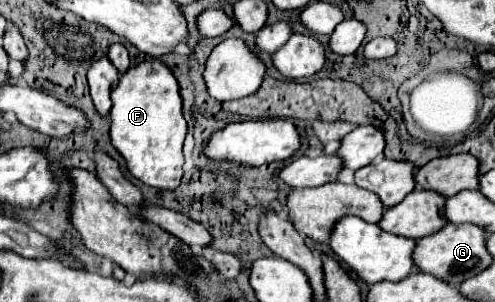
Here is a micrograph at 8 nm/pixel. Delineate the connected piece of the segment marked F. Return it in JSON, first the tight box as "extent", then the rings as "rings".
{"extent":[88,56,186,190],"rings":[[[108,56],[96,60],[88,70],[88,86],[96,110],[102,116],[110,112],[112,144],[126,158],[128,170],[134,174],[134,178],[162,190],[178,188],[182,180],[182,166],[184,166],[182,142],[186,136],[186,120],[182,114],[180,84],[174,72],[160,60],[144,60],[128,68],[120,76],[120,82],[118,76],[120,74],[116,66],[108,60]]]}

